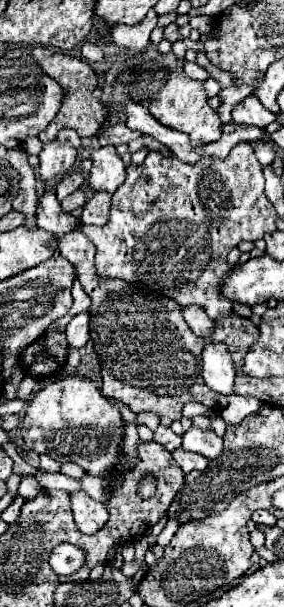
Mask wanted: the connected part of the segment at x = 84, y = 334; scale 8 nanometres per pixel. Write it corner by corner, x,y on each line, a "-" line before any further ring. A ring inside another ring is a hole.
80,312
72,318
72,322
66,326
66,338
68,338
68,346
70,348
82,348
88,338
90,338
90,312

